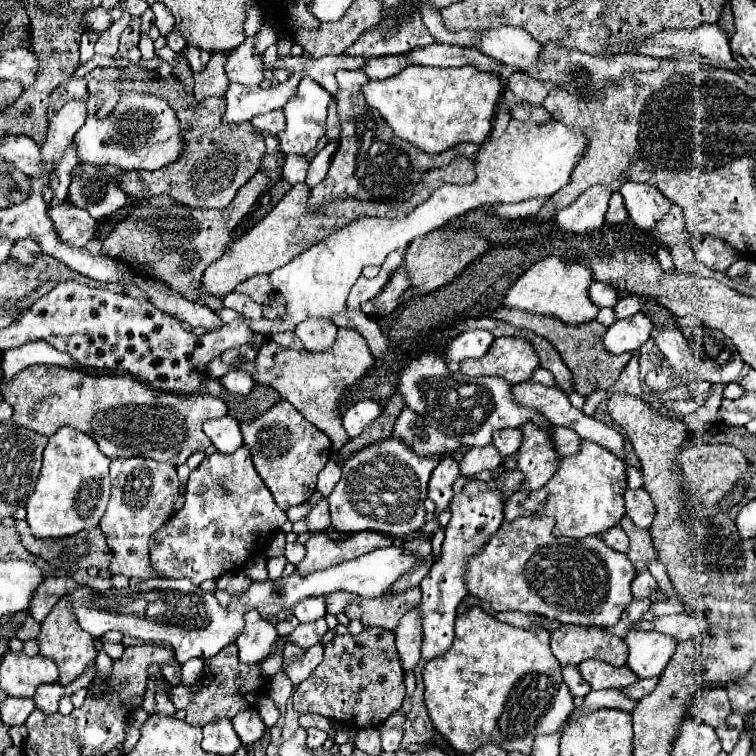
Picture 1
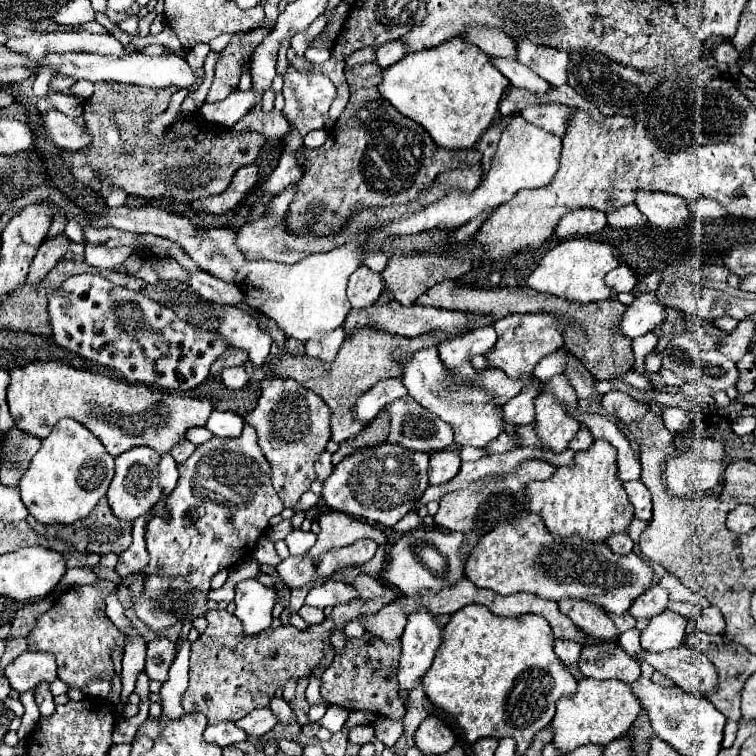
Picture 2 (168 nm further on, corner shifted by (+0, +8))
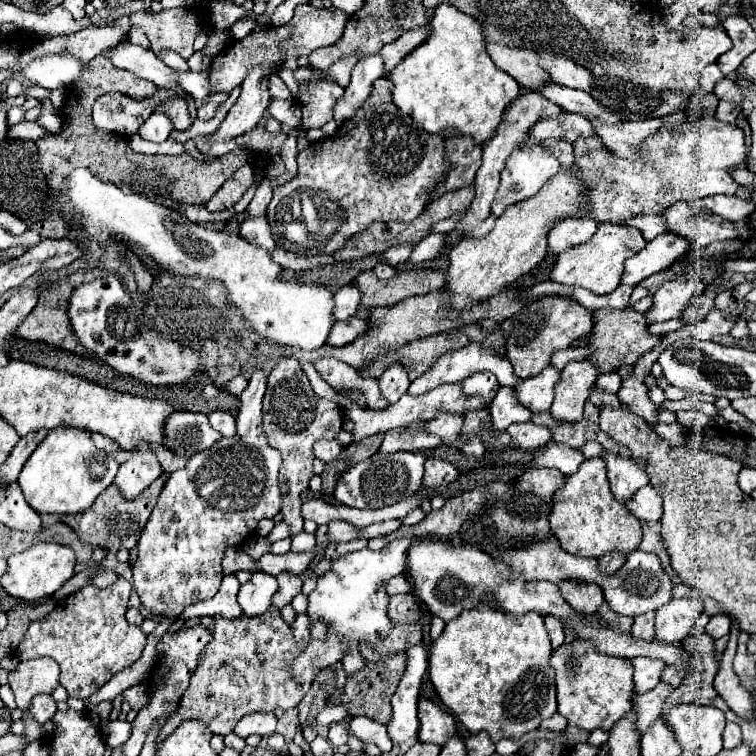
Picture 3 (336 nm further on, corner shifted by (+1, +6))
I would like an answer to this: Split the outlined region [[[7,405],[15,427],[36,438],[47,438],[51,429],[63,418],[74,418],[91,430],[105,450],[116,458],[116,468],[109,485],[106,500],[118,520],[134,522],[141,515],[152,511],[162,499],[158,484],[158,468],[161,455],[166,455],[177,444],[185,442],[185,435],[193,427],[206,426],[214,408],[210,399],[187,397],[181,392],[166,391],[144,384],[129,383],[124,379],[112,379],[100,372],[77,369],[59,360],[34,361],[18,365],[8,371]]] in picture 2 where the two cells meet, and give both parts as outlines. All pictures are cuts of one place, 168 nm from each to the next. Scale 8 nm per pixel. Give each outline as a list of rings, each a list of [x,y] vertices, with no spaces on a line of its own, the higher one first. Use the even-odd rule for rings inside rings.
[[[59,360],[34,361],[18,365],[8,371],[7,405],[15,422],[15,427],[28,432],[36,438],[47,438],[51,429],[63,418],[74,418],[91,430],[103,444],[105,450],[117,459],[117,456],[135,446],[149,446],[166,455],[177,444],[185,442],[185,435],[193,427],[206,426],[207,419],[214,408],[210,399],[187,397],[181,392],[166,391],[144,384],[129,383],[124,379],[112,379],[100,372],[77,369]]]
[[[135,446],[123,452],[116,459],[116,468],[112,482],[109,485],[106,500],[118,520],[134,522],[141,515],[152,511],[162,499],[162,488],[158,484],[158,468],[161,455],[149,446]]]

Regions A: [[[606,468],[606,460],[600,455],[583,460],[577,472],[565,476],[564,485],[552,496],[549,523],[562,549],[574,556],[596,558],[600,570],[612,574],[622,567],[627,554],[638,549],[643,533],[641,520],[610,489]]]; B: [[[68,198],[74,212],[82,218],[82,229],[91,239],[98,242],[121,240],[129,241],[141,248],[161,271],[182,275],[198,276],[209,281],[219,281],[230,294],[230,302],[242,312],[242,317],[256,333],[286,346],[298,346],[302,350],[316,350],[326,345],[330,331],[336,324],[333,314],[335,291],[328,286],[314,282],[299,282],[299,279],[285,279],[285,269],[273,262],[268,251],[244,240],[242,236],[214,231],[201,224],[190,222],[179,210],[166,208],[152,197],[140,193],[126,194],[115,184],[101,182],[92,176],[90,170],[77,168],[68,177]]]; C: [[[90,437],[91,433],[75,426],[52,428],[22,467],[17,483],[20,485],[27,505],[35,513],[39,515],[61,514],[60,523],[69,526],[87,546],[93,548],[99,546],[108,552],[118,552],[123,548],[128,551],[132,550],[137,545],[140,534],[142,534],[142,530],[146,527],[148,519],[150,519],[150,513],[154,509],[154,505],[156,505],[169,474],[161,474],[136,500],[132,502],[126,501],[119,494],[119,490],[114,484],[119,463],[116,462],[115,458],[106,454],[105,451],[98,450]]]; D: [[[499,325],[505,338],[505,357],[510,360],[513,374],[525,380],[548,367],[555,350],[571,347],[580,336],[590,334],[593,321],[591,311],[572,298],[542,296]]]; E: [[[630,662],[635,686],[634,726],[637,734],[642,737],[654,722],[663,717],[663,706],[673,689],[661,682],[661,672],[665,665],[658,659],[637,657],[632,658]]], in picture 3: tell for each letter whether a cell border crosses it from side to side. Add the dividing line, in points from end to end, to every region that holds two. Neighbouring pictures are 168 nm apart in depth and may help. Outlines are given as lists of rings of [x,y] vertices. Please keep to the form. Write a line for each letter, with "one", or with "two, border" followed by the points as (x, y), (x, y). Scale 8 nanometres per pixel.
A: two, border (626, 555), (620, 551), (613, 550), (604, 553), (599, 559)
B: one
C: two, border (113, 483), (87, 509), (79, 513), (62, 515)
D: one
E: two, border (660, 681), (652, 690), (641, 695), (635, 695)

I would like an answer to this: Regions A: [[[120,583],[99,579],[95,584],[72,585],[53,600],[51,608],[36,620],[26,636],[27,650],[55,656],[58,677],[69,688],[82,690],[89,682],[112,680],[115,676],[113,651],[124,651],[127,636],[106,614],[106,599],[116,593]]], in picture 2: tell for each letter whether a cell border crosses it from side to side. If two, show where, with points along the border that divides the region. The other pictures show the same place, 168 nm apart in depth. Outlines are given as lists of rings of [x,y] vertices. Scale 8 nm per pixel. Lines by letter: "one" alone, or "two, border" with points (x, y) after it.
A: one

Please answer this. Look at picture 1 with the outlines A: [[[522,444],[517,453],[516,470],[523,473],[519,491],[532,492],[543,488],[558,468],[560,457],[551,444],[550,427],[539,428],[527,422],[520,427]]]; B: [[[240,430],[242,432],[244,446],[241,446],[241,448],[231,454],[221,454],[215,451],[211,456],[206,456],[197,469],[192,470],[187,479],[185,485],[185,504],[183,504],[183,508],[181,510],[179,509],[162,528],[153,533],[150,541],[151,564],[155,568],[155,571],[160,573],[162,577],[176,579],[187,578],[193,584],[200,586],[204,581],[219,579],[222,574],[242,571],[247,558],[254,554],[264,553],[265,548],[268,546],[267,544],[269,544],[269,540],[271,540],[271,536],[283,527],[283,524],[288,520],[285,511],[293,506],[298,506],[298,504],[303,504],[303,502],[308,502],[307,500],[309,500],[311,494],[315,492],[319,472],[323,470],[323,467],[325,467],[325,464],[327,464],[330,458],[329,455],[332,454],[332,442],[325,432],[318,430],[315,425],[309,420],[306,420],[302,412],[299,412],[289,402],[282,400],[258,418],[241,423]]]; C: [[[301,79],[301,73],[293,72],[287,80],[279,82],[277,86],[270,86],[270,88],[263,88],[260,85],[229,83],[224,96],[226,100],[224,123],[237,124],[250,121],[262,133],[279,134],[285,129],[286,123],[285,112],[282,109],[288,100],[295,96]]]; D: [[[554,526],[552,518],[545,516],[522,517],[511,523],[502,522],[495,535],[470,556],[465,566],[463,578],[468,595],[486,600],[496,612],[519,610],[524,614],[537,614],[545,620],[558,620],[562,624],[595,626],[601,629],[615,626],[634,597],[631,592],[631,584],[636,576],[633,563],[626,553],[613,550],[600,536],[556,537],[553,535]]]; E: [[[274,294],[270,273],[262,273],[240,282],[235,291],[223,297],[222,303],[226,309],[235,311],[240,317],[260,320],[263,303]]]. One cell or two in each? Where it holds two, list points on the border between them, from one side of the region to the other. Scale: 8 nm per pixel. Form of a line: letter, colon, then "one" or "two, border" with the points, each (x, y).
A: one
B: two, border (244, 444), (250, 454), (252, 466), (269, 490), (274, 501), (284, 511)
C: two, border (281, 109), (271, 109), (265, 113), (257, 114), (250, 121)
D: one
E: two, border (235, 291), (246, 294), (261, 305)

